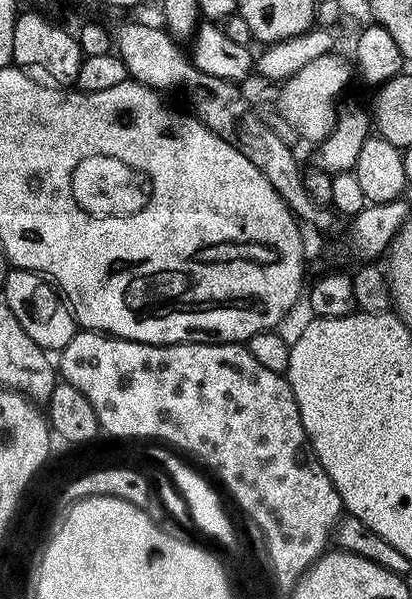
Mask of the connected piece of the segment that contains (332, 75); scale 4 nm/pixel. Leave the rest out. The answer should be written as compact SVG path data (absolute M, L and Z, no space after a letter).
M332 52L325 56L317 56L317 60L305 64L301 72L297 72L282 83L283 100L289 116L305 137L325 140L331 134L337 119L335 105L338 104L339 97L346 92L347 85L351 82L351 74L353 78L353 70L349 62L348 66L339 52Z

